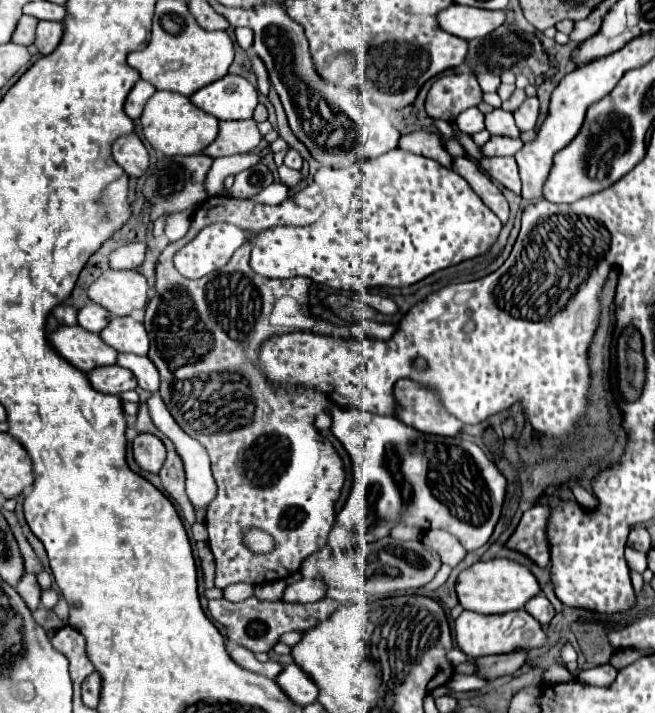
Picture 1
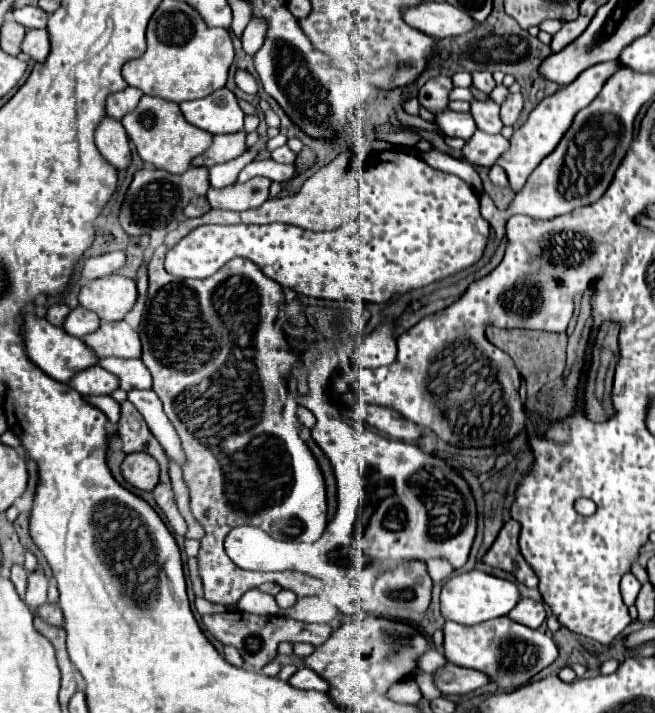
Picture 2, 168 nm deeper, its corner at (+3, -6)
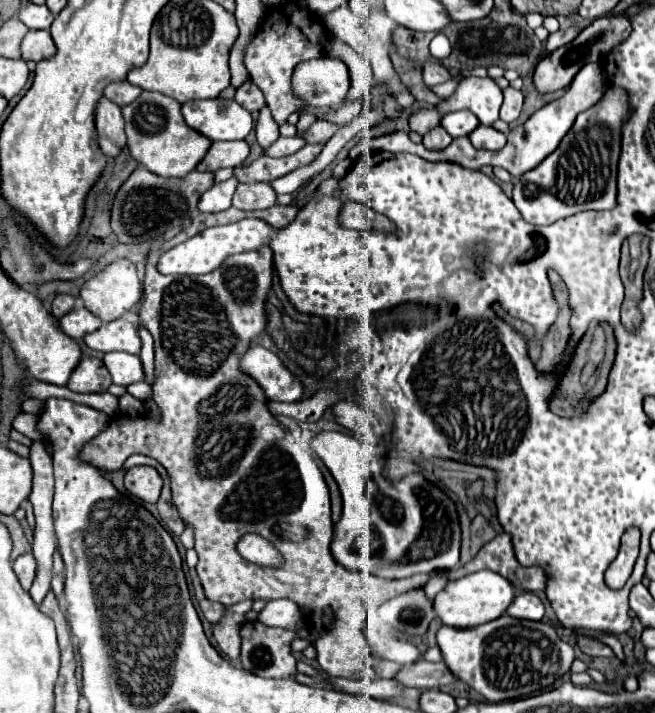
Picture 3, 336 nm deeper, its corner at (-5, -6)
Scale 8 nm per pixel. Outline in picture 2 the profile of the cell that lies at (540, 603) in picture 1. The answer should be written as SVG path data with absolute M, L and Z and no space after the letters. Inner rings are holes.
M520 599L520 603L514 607L512 613L508 613L508 617L530 629L538 629L546 619L546 611L544 611L544 605L534 599Z

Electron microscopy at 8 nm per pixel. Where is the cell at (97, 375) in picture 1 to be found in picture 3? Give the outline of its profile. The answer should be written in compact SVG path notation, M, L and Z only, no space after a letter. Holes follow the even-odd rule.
M82 357L68 381L68 389L76 393L98 393L106 391L110 385L112 379L108 375L108 369L96 357Z

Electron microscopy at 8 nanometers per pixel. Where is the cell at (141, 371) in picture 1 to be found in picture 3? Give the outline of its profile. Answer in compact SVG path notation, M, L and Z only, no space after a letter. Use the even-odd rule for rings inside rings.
M106 353L104 355L104 365L108 367L112 381L116 385L132 385L138 381L144 381L144 367L138 355L130 355L130 353Z

